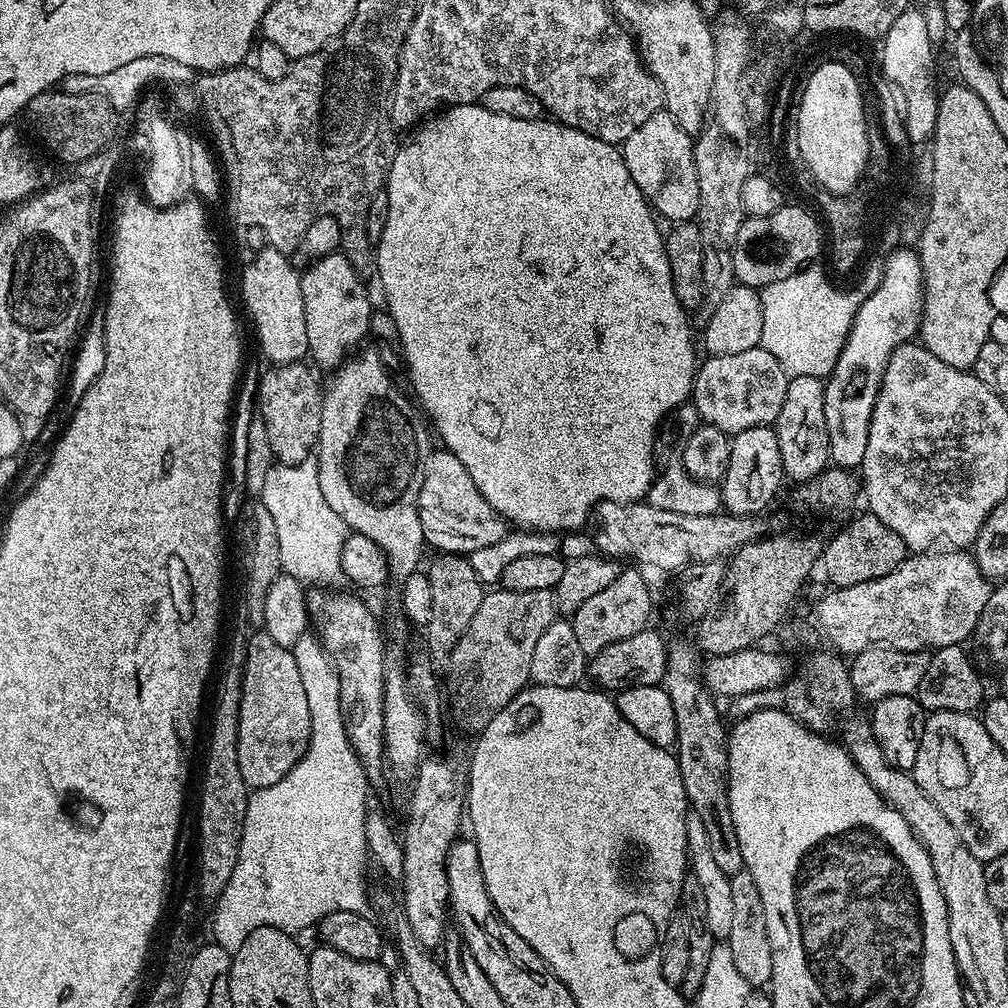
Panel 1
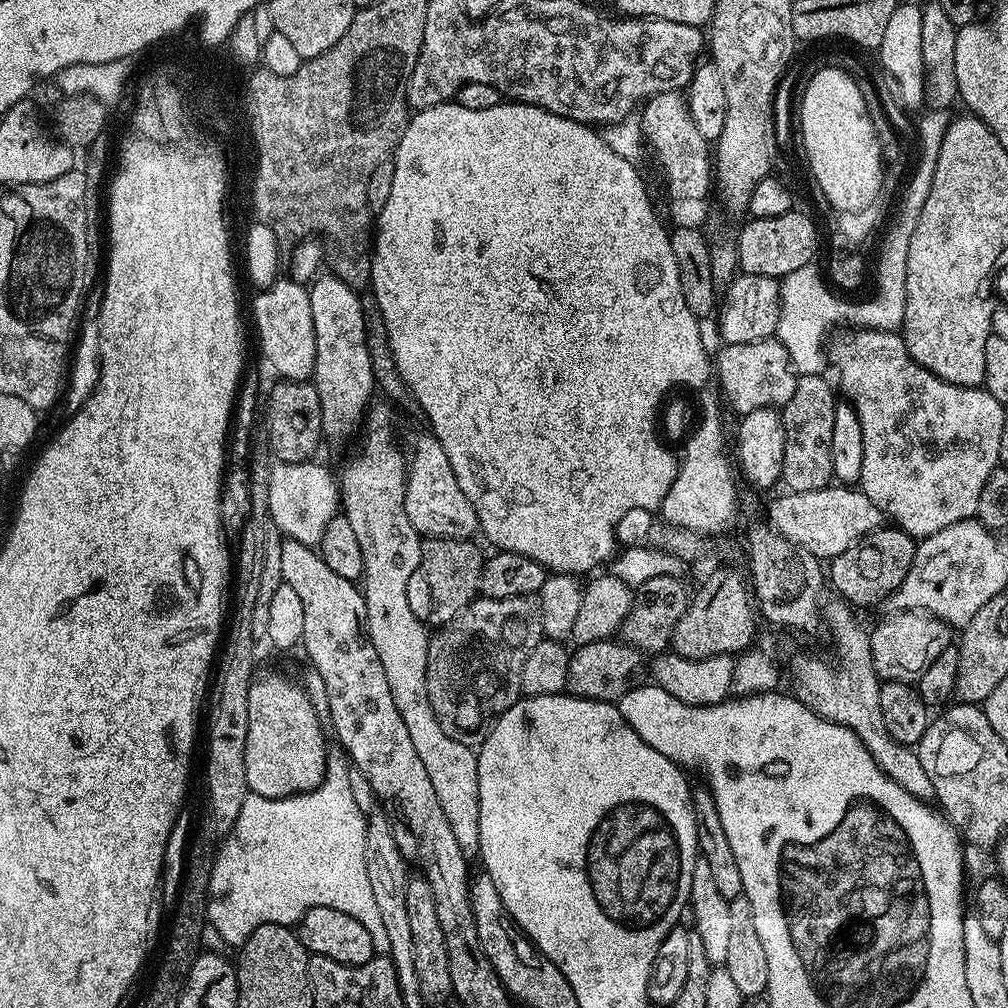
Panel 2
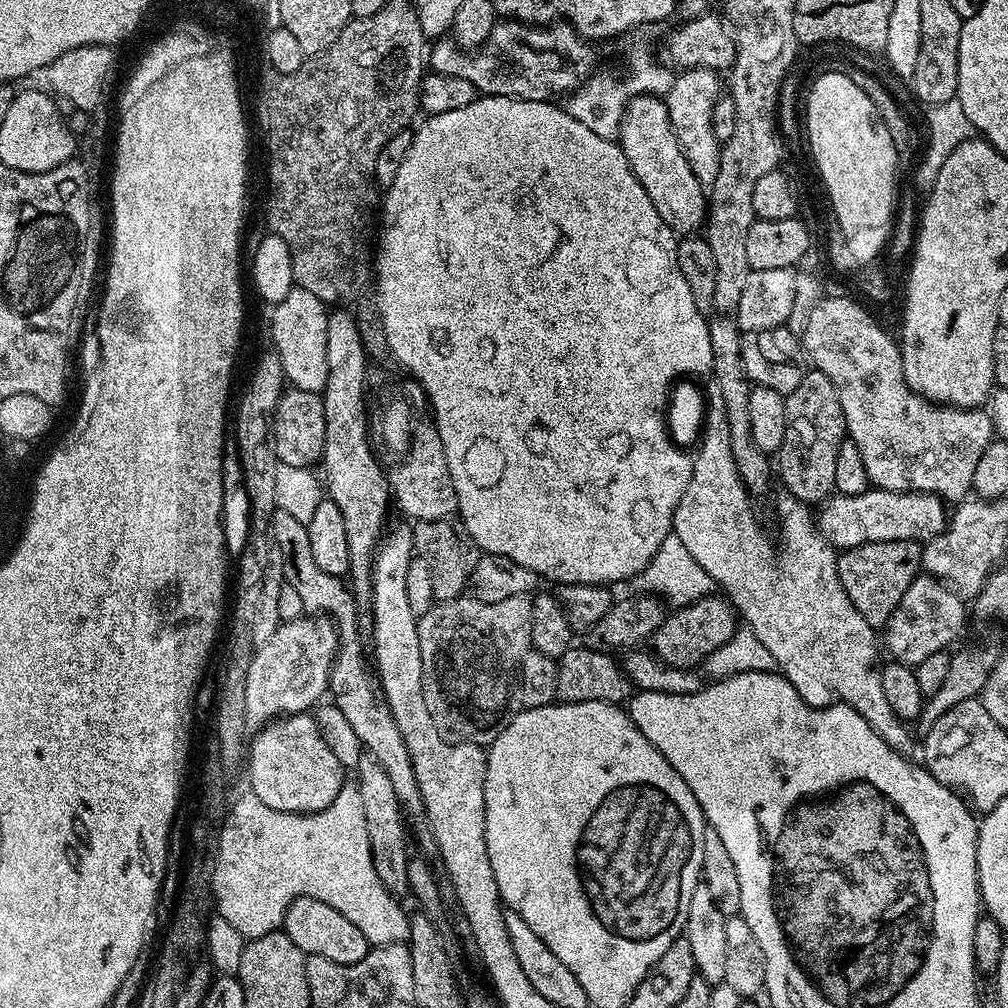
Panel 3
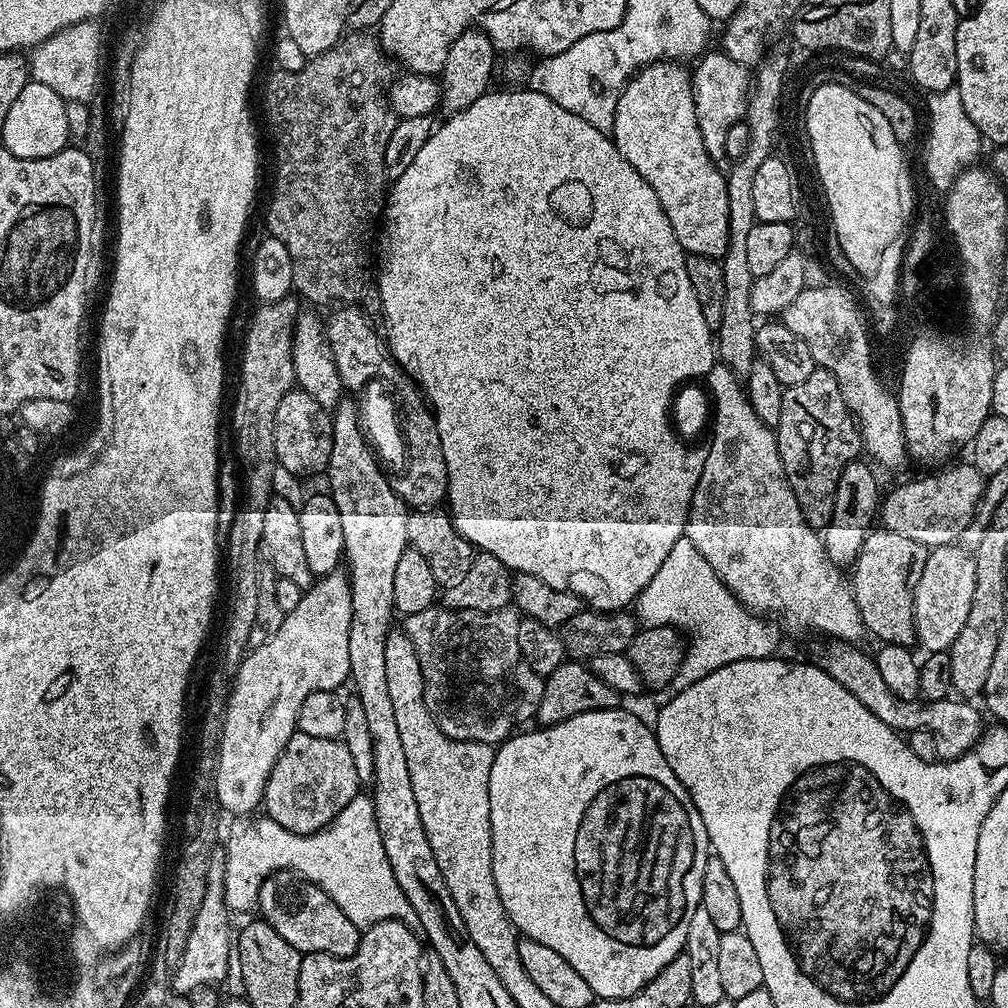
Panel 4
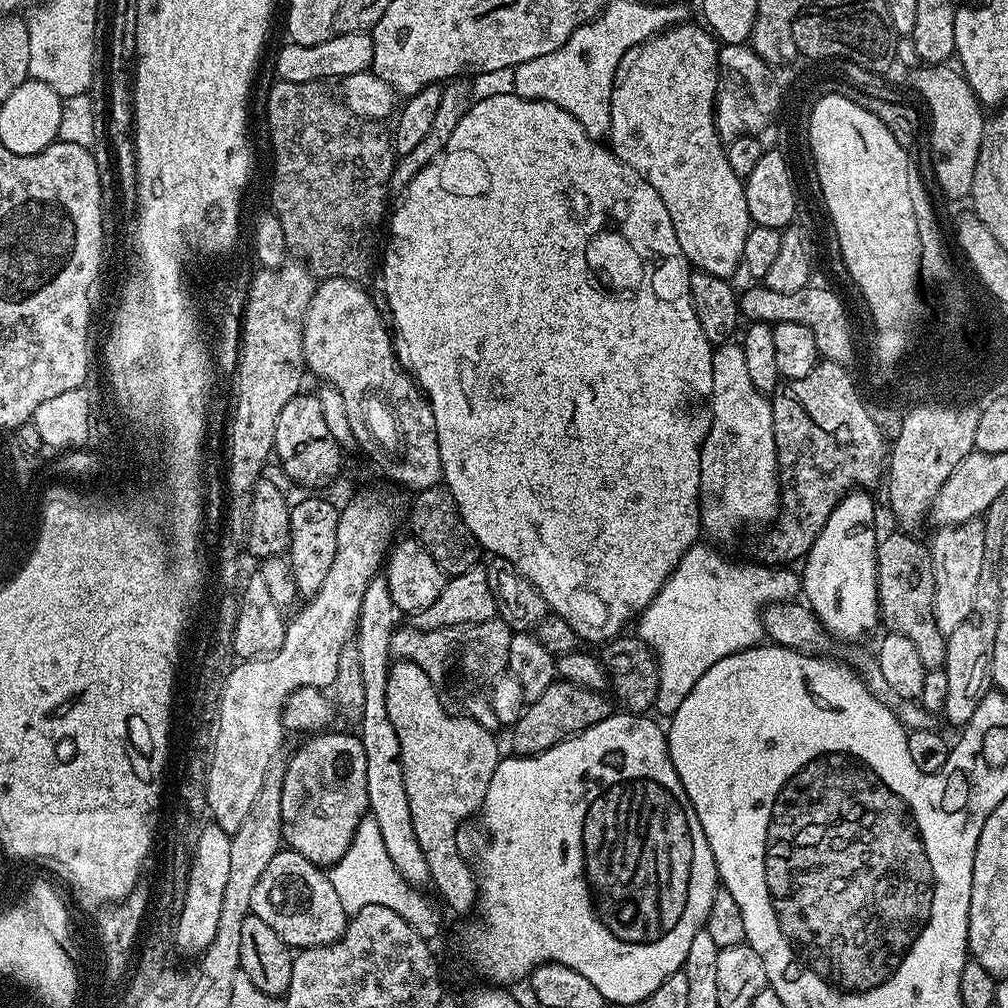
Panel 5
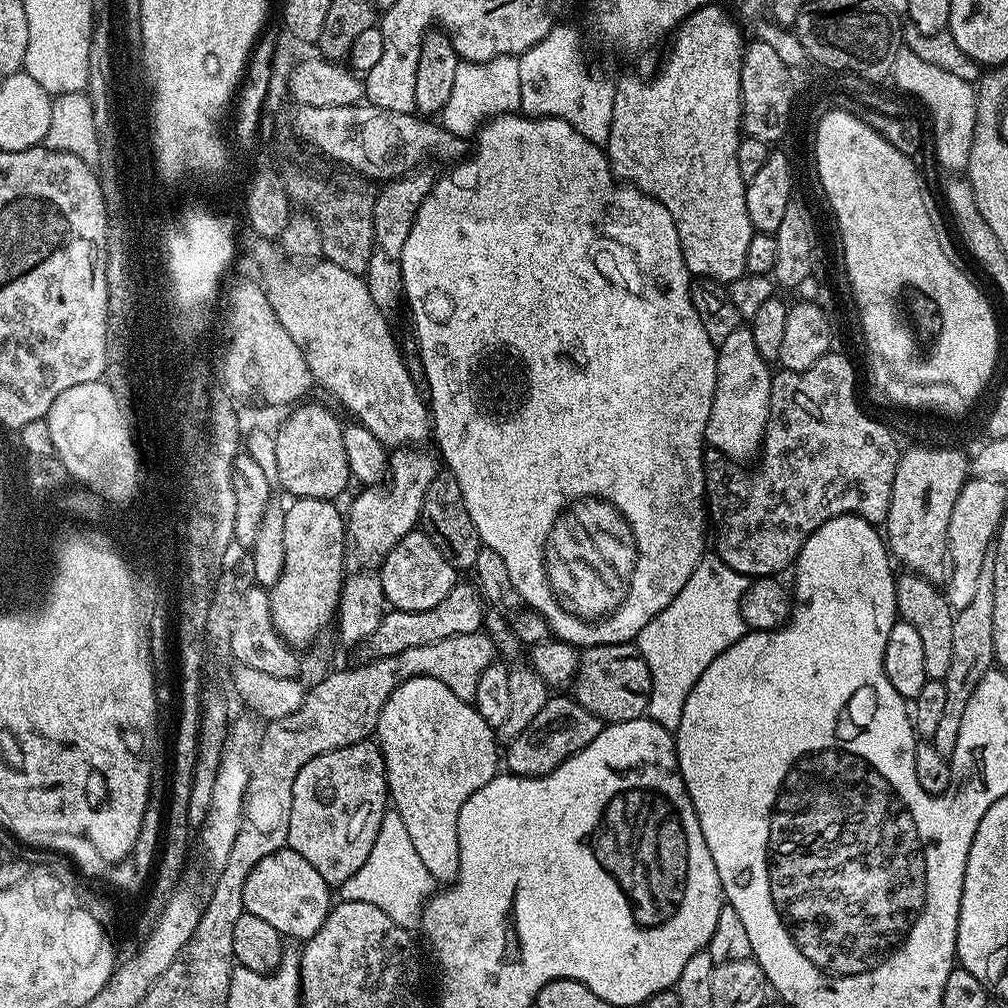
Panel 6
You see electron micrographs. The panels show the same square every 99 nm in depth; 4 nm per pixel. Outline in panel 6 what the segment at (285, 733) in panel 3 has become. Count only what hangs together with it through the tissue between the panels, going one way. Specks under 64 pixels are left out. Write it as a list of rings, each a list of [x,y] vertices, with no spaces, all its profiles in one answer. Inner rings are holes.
[[[366,739],[354,746],[342,746],[338,750],[318,754],[310,758],[310,762],[298,770],[298,778],[294,778],[287,847],[302,854],[302,858],[306,858],[306,862],[310,862],[310,866],[322,874],[328,885],[339,886],[360,869],[362,862],[366,862],[378,838],[384,813],[389,808],[388,779],[384,773],[384,756],[379,743]]]

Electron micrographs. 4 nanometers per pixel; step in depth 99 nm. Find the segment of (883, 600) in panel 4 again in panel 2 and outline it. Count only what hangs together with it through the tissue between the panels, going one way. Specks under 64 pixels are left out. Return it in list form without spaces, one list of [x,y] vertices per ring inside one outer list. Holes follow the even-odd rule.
[[[881,526],[866,534],[850,550],[842,550],[827,565],[826,576],[836,587],[835,595],[849,605],[880,604],[887,601],[902,586],[908,568],[914,562],[917,541],[895,526]]]

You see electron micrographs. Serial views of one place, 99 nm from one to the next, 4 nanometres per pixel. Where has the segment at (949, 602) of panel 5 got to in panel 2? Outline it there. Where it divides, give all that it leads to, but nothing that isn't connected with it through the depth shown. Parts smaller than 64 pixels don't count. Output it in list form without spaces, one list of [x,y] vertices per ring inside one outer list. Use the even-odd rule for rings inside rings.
[[[896,610],[891,614],[893,616],[886,617],[876,629],[871,629],[870,632],[870,650],[874,658],[874,670],[880,675],[881,681],[902,680],[908,682],[919,677],[920,673],[926,670],[926,666],[930,666],[930,662],[934,662],[934,658],[938,658],[938,654],[942,654],[942,650],[950,647],[954,640],[954,632],[948,627],[946,621],[940,620],[937,616],[931,616],[929,612]]]

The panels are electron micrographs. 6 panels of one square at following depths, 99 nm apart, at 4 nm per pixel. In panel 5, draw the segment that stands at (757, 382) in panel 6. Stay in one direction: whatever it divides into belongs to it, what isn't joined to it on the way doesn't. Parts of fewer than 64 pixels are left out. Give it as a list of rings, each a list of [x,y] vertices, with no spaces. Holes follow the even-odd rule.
[[[736,342],[719,345],[712,353],[712,369],[712,429],[706,434],[700,451],[700,523],[703,531],[713,536],[713,541],[732,540],[751,524],[768,526],[775,521],[780,510],[780,467],[772,429],[772,402],[765,393],[758,390],[758,386],[754,386],[746,370],[743,347]]]

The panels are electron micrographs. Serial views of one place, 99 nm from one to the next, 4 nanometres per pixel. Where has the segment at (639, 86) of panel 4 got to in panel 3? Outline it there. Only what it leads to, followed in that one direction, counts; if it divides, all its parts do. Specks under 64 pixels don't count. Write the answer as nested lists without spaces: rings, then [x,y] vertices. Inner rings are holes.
[[[656,94],[633,96],[628,101],[624,120],[620,123],[618,143],[620,149],[626,154],[626,162],[630,162],[638,182],[642,182],[642,190],[646,190],[646,194],[650,194],[650,202],[654,202],[654,210],[658,210],[658,214],[662,214],[662,222],[666,222],[666,226],[670,226],[672,231],[677,234],[699,233],[706,224],[708,196],[705,185],[700,184],[694,170],[690,170],[690,162],[684,157],[684,152],[676,140],[676,135],[672,133],[667,103]]]

